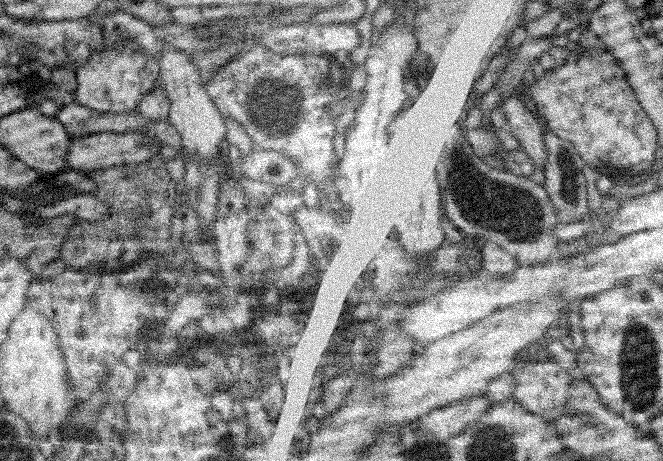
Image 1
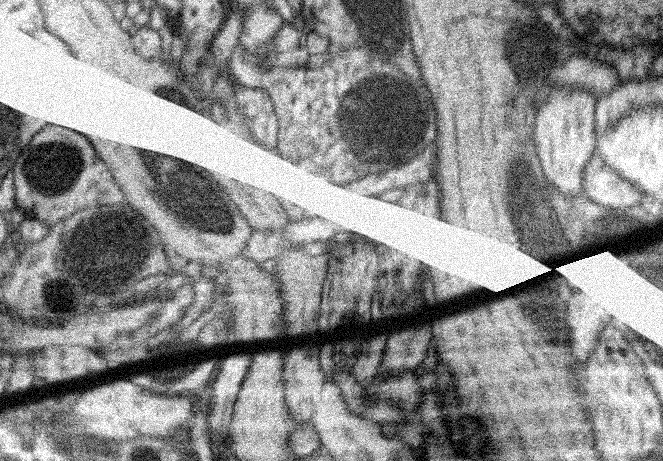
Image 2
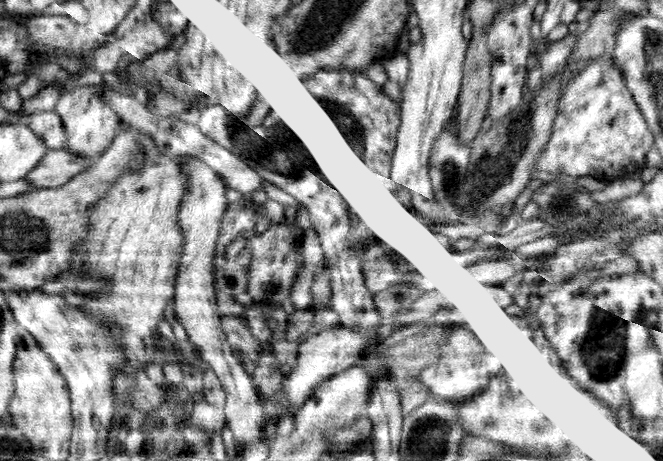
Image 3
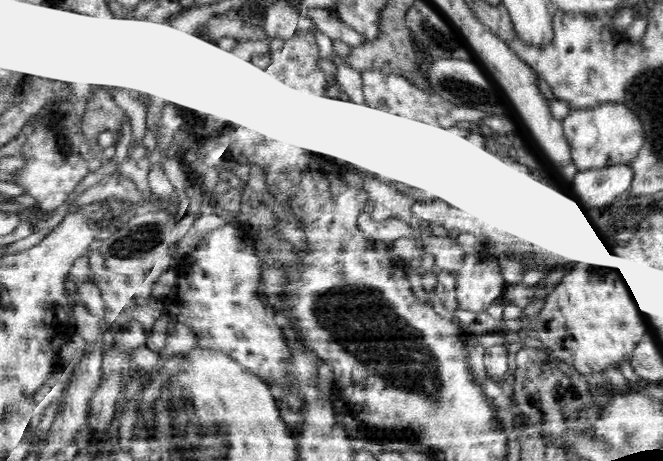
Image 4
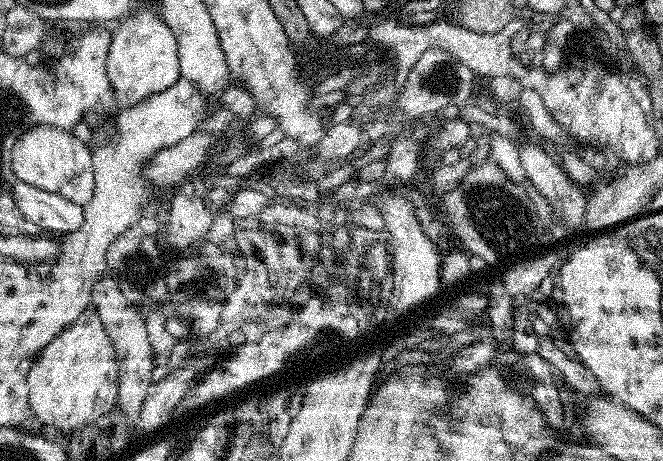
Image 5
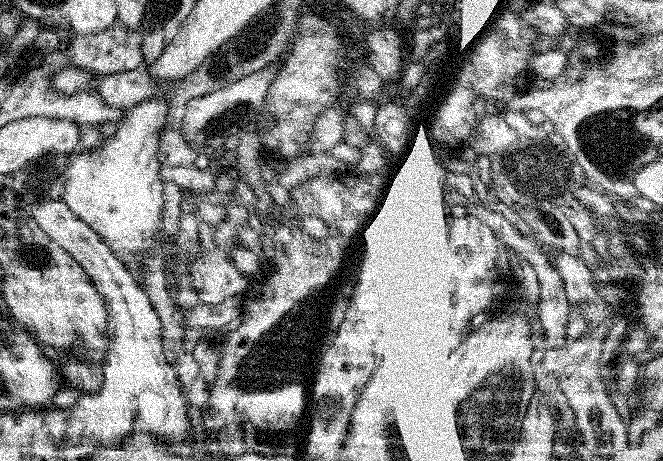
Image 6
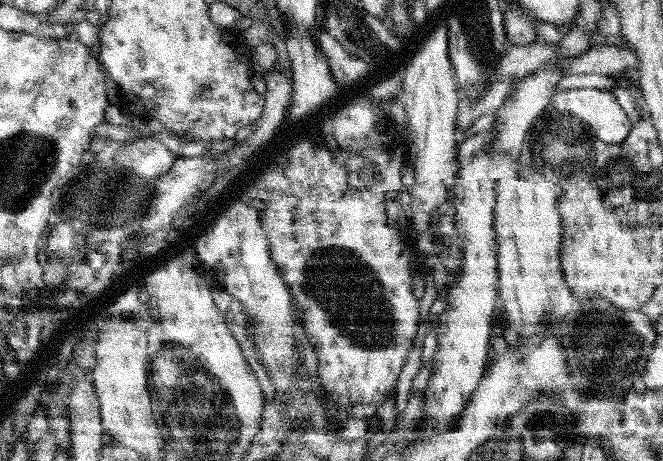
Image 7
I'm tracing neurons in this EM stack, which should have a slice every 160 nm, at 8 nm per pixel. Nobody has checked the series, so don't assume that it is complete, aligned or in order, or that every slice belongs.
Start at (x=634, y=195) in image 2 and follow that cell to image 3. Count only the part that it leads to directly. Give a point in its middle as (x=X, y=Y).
(x=57, y=167)

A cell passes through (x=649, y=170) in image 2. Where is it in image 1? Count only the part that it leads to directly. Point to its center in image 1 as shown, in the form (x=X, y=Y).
(x=39, y=142)

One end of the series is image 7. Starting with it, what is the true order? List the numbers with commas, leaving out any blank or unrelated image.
7, 6, 4, 5, 1, 3, 2

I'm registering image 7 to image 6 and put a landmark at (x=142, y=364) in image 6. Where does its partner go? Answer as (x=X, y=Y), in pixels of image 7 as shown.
(x=534, y=352)

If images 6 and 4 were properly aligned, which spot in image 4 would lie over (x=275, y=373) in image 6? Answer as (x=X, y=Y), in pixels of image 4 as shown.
(x=385, y=363)

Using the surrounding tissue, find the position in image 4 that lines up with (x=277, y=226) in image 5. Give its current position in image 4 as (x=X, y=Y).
(x=407, y=225)

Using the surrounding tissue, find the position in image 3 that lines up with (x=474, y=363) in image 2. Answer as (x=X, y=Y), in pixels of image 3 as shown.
(x=148, y=367)

